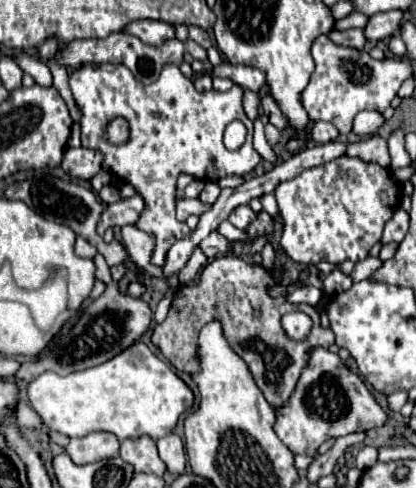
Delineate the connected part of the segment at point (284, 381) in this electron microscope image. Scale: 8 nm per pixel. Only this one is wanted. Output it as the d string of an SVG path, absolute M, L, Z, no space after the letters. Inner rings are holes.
M237 255L215 257L203 267L199 283L181 289L179 299L169 309L167 319L155 327L151 339L179 371L193 375L199 371L195 357L199 329L207 321L219 319L229 345L247 361L267 401L271 405L283 405L283 401L287 401L291 395L291 389L295 389L295 381L299 379L301 369L309 361L311 347L329 347L335 343L335 335L331 329L323 329L319 325L319 313L311 305L291 305L285 301L285 297L271 299L267 295L269 285L273 285L273 279L265 273L263 267L249 265ZM291 311L307 313L313 321L311 333L303 341L289 339L281 327L281 317Z

